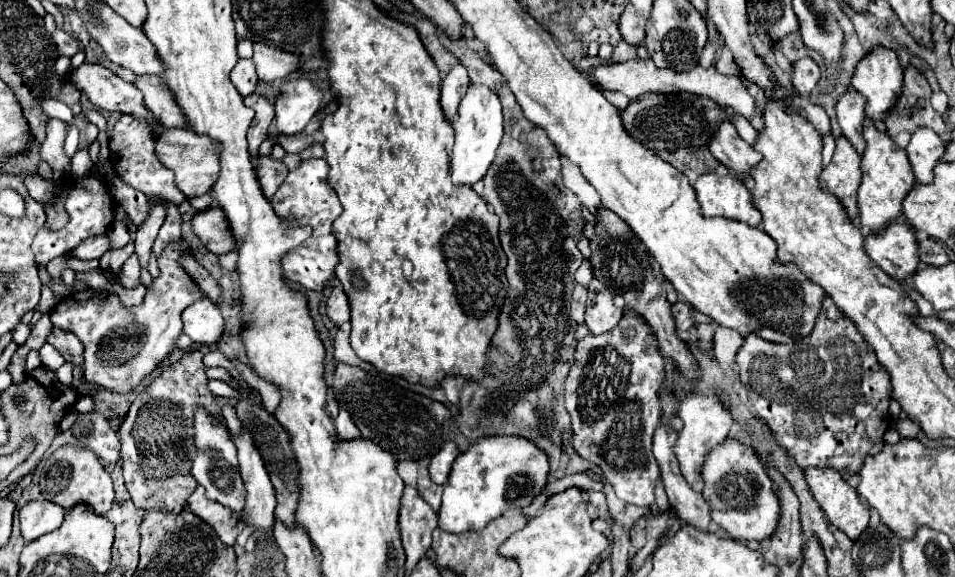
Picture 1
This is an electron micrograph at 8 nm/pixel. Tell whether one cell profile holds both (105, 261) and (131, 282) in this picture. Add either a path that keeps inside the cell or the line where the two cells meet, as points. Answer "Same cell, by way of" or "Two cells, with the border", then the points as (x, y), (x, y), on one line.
Two cells, with the border (116, 277), (121, 272), (122, 266), (131, 258), (131, 255), (134, 254)

